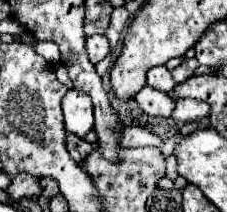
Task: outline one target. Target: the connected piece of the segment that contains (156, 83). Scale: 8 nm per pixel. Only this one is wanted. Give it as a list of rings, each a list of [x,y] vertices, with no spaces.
[[[152,67],[148,71],[148,85],[158,89],[158,91],[170,93],[170,89],[174,89],[176,81],[172,79],[172,75],[170,75],[170,71],[166,67]]]

